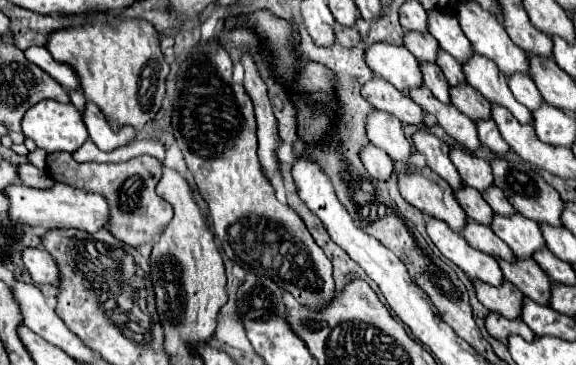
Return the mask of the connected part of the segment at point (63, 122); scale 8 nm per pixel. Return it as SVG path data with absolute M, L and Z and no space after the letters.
M43 100L35 106L31 106L23 116L23 134L27 138L35 140L35 144L47 152L61 152L61 150L75 152L89 138L81 112L71 102L61 104L57 100Z

